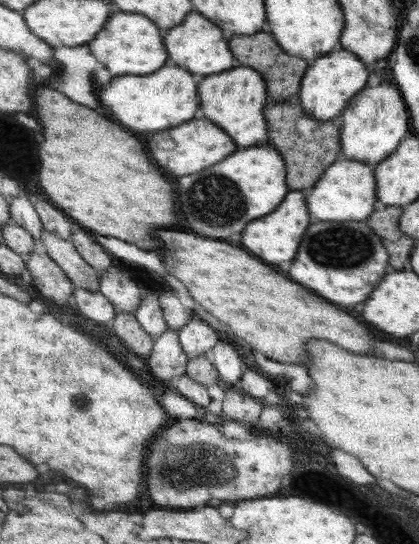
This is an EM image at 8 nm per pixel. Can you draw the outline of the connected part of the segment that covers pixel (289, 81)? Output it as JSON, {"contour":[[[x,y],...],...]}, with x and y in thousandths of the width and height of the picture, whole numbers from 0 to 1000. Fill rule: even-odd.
{"contour":[[[613,59],[601,66],[563,64],[547,72],[556,101],[563,101],[566,118],[592,121],[621,131],[637,149],[640,186],[644,191],[671,188],[704,171],[714,171],[718,153],[735,134],[740,116],[723,107],[680,99],[675,86],[661,79],[644,59]]]}

